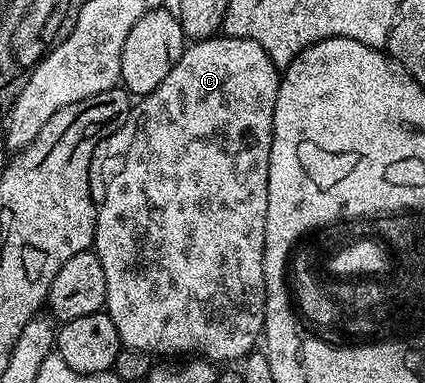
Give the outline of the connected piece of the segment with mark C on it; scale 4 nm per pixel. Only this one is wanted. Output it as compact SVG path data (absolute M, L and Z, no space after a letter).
M215 36L212 38L199 38L191 41L186 49L182 51L180 60L160 80L160 84L150 94L143 94L133 103L130 115L124 120L124 124L115 134L110 134L101 143L97 151L97 161L102 161L102 174L106 177L106 191L97 203L98 220L94 224L94 244L93 251L98 255L100 268L104 268L104 280L106 281L106 304L105 313L109 314L112 324L116 324L118 339L125 348L136 348L140 352L151 356L166 354L162 356L201 356L215 364L234 364L246 357L259 345L264 328L264 316L266 315L266 285L264 284L264 224L268 220L268 160L270 159L270 149L272 148L272 132L274 131L274 109L276 108L276 92L278 91L278 80L280 77L279 67L274 65L274 61L256 44L256 40L247 38L227 38L225 36Z

